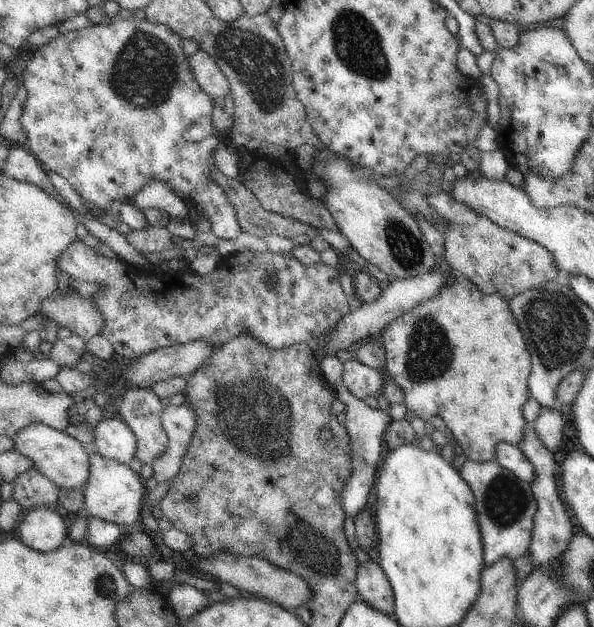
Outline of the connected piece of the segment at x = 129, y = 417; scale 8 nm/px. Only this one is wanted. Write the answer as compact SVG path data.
M126 388L119 407L119 417L133 430L136 437L135 457L142 464L153 465L153 460L167 450L167 436L161 423L164 407L152 388Z

